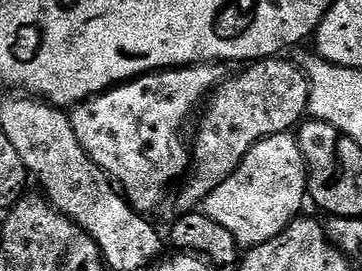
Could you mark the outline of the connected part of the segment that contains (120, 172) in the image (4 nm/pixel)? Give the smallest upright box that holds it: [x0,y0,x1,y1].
[69,64,222,215]

